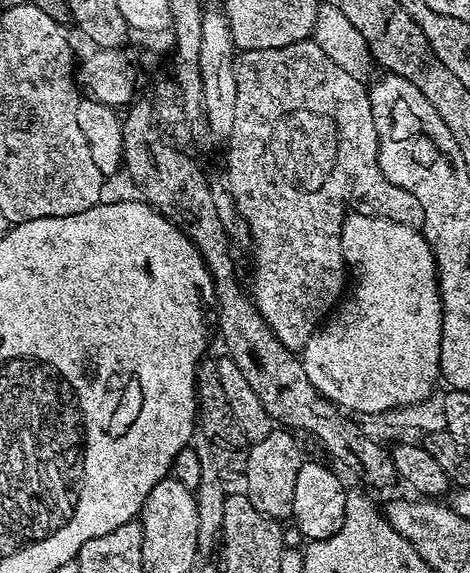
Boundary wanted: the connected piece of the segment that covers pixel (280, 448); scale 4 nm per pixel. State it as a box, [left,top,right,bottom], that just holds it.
[242,430,306,522]

